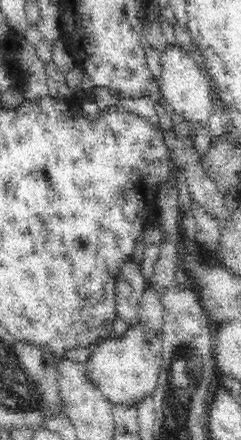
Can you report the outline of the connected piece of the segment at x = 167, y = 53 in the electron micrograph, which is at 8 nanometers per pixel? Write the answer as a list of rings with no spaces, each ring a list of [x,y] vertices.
[[[177,45],[167,47],[161,54],[160,63],[160,91],[163,96],[163,102],[169,105],[185,121],[200,123],[200,129],[207,128],[209,116],[214,114],[209,78],[197,66],[191,54]]]

